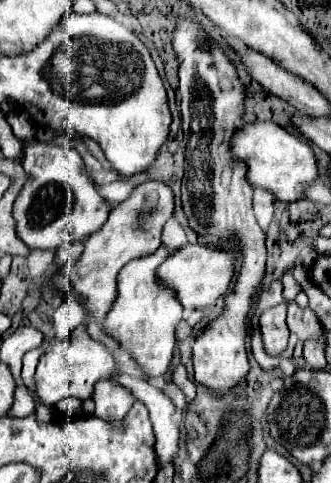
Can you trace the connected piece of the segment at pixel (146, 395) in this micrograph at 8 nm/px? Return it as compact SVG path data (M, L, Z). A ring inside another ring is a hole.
M119 374L115 380L123 384L125 388L129 388L135 394L135 398L147 406L151 422L153 422L159 466L173 462L179 450L179 436L181 436L179 426L173 422L175 404L169 400L169 396L163 390L151 386L145 378Z

